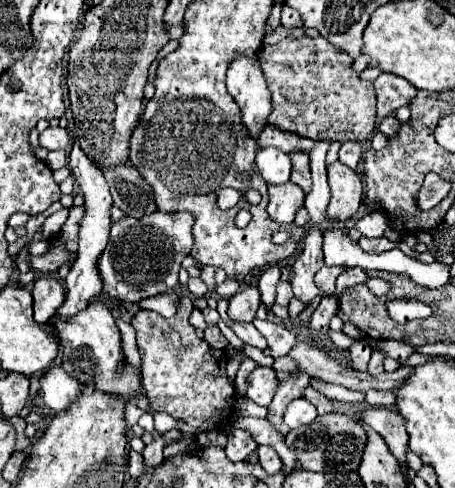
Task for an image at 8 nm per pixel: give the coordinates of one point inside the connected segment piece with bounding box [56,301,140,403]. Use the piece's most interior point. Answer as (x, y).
(92, 346)

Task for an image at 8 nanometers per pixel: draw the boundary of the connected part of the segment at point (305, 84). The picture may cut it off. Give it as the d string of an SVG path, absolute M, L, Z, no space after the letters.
M324 37L282 39L276 45L264 45L258 53L258 61L272 93L272 113L268 117L270 125L276 125L288 133L298 133L302 137L324 137L340 143L366 141L376 131L376 93L372 81L362 81L352 69L352 57L332 47Z

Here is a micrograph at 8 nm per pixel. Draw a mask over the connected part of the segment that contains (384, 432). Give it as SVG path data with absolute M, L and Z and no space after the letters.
M370 407L364 413L360 413L360 419L384 437L384 441L388 443L398 465L408 467L408 459L406 459L408 433L406 433L404 421L400 419L400 413L396 413L392 409L384 409L384 407L378 407L378 409Z

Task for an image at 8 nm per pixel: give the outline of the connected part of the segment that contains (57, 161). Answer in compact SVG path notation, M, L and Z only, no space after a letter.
M52 151L52 153L48 153L46 165L48 165L52 171L66 167L66 153L64 153L64 151Z

